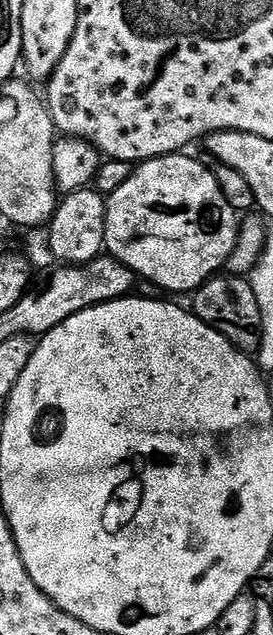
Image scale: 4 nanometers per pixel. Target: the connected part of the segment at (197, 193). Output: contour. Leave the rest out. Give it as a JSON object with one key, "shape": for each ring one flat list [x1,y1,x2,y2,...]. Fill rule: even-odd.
{"shape":[[178,152,140,163,131,177,107,198,105,250,131,268,138,279,154,282,170,295,188,295,214,277,228,263,231,252,237,247,239,233,238,211,223,200,223,192,219,192,219,184,208,165,187,155]]}

